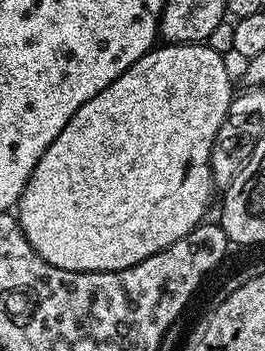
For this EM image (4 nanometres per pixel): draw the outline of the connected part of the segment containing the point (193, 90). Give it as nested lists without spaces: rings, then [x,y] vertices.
[[[162,44],[150,50],[140,60],[136,60],[136,64],[132,64],[132,68],[128,68],[116,80],[112,80],[112,84],[108,84],[104,92],[92,96],[88,104],[78,109],[76,116],[72,116],[72,120],[64,124],[60,136],[56,136],[56,140],[48,144],[24,192],[18,197],[16,207],[18,228],[24,232],[28,244],[32,244],[32,248],[41,258],[48,260],[48,264],[65,270],[123,270],[132,268],[148,260],[148,256],[176,244],[176,240],[188,236],[192,228],[200,225],[207,217],[210,190],[215,189],[214,180],[210,176],[212,144],[216,140],[216,132],[220,132],[228,116],[230,102],[236,93],[236,87],[230,83],[230,70],[226,67],[226,61],[227,59],[209,44]]]

